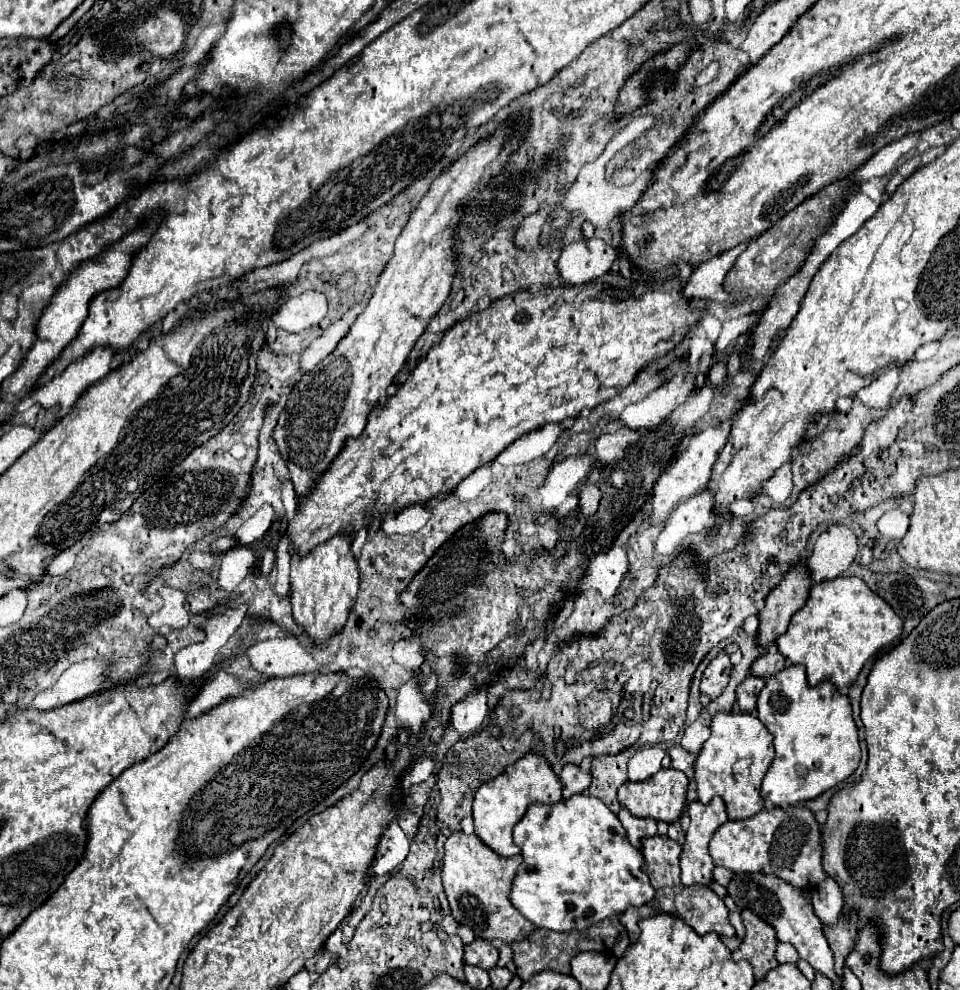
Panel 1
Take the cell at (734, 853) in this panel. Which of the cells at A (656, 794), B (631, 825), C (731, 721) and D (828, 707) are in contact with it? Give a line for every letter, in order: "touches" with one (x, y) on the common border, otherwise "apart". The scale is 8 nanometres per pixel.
A: apart
B: apart
C: touches (746, 817)
D: touches (789, 805)

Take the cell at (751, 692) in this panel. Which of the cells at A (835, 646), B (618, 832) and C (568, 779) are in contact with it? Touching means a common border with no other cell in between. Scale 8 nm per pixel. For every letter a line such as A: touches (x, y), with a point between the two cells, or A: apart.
A: apart
B: apart
C: apart

